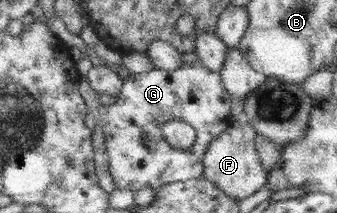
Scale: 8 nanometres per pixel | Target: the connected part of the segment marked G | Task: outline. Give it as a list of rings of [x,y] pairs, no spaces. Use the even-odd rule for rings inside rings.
[[[196,52],[183,53],[182,66],[171,71],[153,68],[149,72],[130,73],[124,79],[116,102],[97,112],[107,141],[115,186],[137,193],[147,187],[157,189],[179,181],[204,178],[211,143],[233,123],[231,105],[233,98],[223,85],[222,75],[211,71]],[[174,119],[185,120],[197,130],[197,140],[191,148],[176,151],[165,139],[162,127]]]

